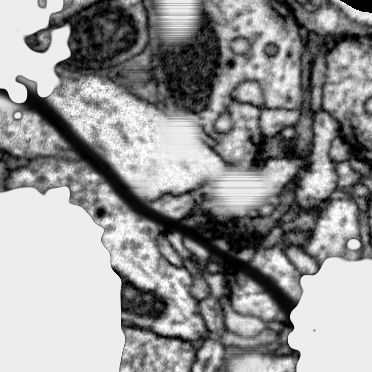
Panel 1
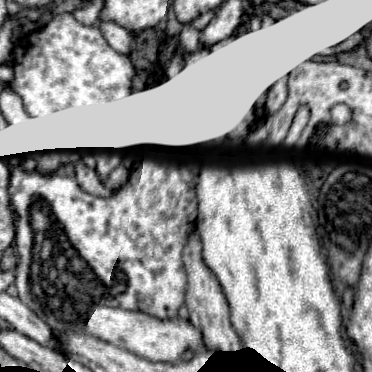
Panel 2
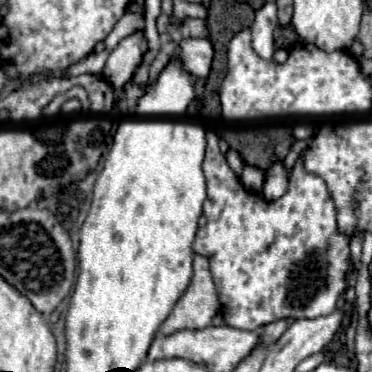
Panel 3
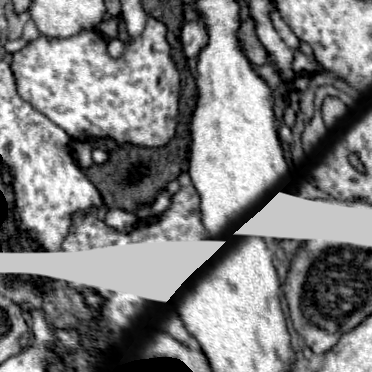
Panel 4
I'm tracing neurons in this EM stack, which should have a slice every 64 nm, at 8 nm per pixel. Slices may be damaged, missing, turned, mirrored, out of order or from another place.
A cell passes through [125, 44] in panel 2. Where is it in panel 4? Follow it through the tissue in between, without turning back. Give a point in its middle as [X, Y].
[134, 16]

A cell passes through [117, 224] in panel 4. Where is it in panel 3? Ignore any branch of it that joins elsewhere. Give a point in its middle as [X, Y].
[275, 184]

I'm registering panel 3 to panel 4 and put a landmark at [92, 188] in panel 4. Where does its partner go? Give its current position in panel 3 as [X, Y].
[299, 158]

